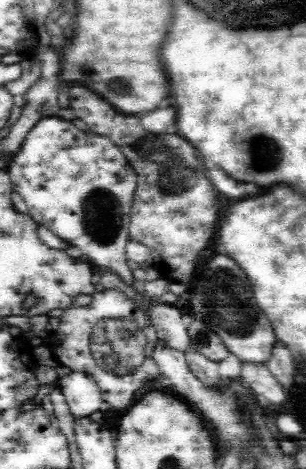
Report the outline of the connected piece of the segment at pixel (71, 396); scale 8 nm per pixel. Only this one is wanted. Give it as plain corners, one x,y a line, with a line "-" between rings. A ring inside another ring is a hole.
69,372
69,376
57,380
55,384
61,390
61,394
65,396
75,420
91,418
93,414
105,410
103,392
97,386
97,382
93,382
93,378
89,374
85,374
85,372
71,374

